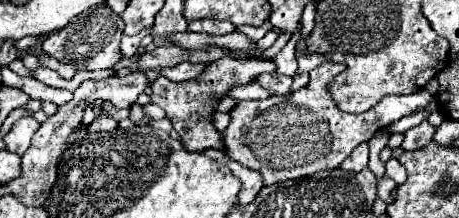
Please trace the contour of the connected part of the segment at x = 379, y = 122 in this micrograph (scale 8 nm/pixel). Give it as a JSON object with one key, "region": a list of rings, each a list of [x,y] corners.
{"region":[[[327,61],[311,71],[311,81],[307,87],[287,97],[271,95],[263,101],[239,101],[231,109],[231,123],[223,133],[225,155],[247,169],[259,171],[265,185],[307,177],[323,169],[339,167],[351,155],[351,151],[359,143],[369,141],[375,131],[399,121],[405,115],[425,109],[425,105],[433,99],[427,89],[419,89],[411,95],[383,97],[383,101],[365,113],[345,113],[327,93],[327,85],[343,69],[343,63]]]}

